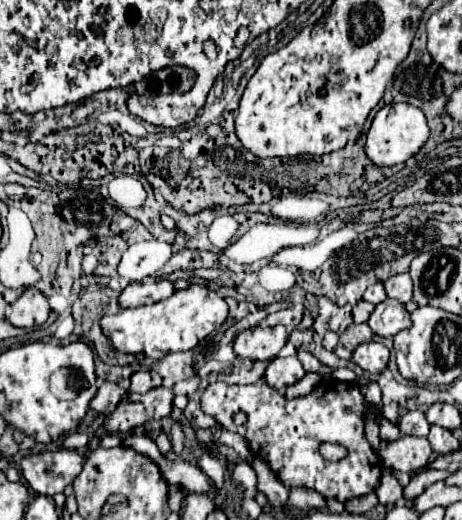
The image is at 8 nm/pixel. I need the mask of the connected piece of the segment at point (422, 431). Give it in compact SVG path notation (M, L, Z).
M413 410L413 412L407 412L407 414L399 420L399 430L401 430L401 434L427 436L427 434L429 434L429 422L427 422L427 418L425 418L423 412Z

